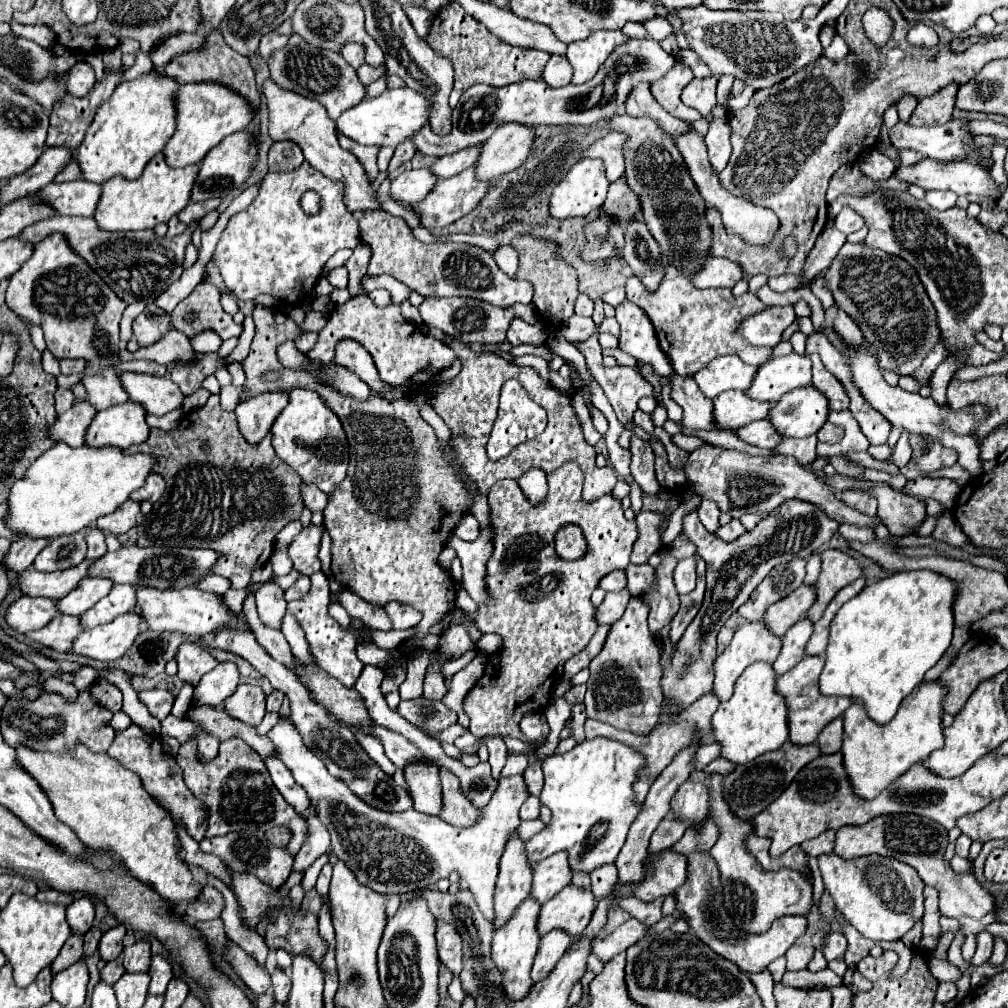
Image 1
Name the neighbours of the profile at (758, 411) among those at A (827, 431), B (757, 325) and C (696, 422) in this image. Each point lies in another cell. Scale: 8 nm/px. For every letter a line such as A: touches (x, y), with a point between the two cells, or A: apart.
A: apart
B: apart
C: touches (713, 416)

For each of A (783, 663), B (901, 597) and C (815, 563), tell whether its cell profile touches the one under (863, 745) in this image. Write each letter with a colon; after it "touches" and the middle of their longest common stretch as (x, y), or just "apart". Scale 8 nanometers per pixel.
A: apart
B: touches (895, 712)
C: apart

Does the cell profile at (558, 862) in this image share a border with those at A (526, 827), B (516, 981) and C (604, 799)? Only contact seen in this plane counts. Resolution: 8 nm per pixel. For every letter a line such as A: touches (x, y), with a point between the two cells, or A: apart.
A: apart
B: touches (536, 899)
C: touches (555, 853)

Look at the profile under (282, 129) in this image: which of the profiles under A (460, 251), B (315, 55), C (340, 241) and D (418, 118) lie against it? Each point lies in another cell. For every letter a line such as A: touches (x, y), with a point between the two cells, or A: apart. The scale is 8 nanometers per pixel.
A: touches (367, 210)
B: touches (305, 97)
C: touches (333, 181)
D: touches (335, 127)

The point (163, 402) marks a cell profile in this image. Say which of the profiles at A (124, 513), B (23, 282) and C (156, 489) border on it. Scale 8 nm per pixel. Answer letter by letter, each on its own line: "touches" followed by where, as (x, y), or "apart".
A: apart
B: touches (123, 385)
C: apart

